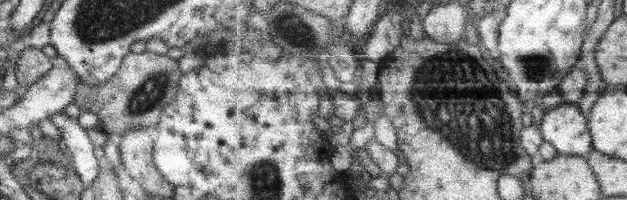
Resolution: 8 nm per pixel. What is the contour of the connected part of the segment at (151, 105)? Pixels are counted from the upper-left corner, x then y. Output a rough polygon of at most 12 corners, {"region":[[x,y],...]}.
{"region":[[128,53],[72,102],[103,130],[153,131],[181,72],[167,56]]}

